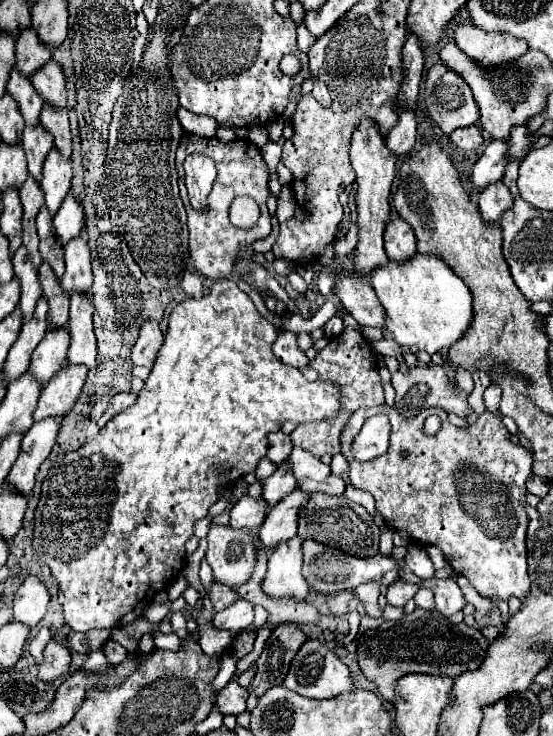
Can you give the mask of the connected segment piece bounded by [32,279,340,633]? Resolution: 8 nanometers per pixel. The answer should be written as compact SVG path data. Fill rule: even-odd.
M224 279L224 281L212 283L210 295L200 297L200 299L186 299L184 303L176 305L174 311L170 313L164 343L158 351L156 363L150 371L150 377L144 381L144 385L138 393L136 403L132 407L128 407L126 411L118 413L114 419L110 419L94 439L86 441L78 451L68 453L62 461L58 461L50 469L50 473L46 475L46 479L42 483L42 495L40 495L40 501L36 507L36 525L34 525L32 547L34 547L34 553L38 555L38 559L46 567L50 567L52 577L58 581L58 587L64 595L64 619L72 631L86 633L92 629L126 627L126 625L134 623L136 619L140 619L146 613L146 609L150 607L152 597L158 591L166 589L170 585L170 581L182 571L184 543L192 533L194 521L208 517L210 507L218 501L220 493L228 487L228 473L230 473L230 483L236 483L246 473L254 473L260 459L266 455L268 435L272 431L278 431L284 421L308 423L308 421L320 421L320 419L336 417L336 413L340 409L340 403L338 403L340 389L336 385L324 383L324 381L310 383L304 379L304 375L296 367L288 367L288 365L280 363L280 359L276 359L272 355L272 343L276 341L278 333L280 331L274 325L270 325L256 311L252 299L244 291L240 291L234 281Z

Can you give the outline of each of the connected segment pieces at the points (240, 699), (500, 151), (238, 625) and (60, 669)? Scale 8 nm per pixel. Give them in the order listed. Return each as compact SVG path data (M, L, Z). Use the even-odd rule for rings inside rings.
M230 679L230 683L218 693L218 709L224 715L240 715L246 711L246 699L248 691L238 685L236 679Z
M490 141L480 159L472 165L470 185L476 193L482 193L484 187L502 179L506 169L506 159L504 159L506 151L508 151L506 141Z
M240 599L234 605L230 605L224 611L214 615L214 627L228 629L232 633L246 629L252 621L254 621L254 603L250 603L246 599Z
M50 639L50 643L44 649L44 661L36 665L38 679L42 681L54 681L68 673L70 667L70 649L56 639Z

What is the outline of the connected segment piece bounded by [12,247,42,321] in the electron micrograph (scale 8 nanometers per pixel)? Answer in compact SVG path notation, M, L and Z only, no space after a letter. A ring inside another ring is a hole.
M20 247L14 253L12 265L14 265L14 277L20 281L20 303L18 303L18 307L22 309L22 319L28 321L28 319L32 319L36 303L42 297L38 273L32 267L32 261L30 261L28 251L24 247Z

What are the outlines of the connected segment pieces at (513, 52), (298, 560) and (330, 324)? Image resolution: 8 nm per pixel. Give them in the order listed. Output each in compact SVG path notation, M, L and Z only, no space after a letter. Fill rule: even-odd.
M470 21L456 25L454 41L468 57L472 57L472 61L480 63L482 67L512 63L528 51L524 41L504 33L486 33L474 27Z
M294 537L286 543L280 543L270 559L268 571L262 581L262 591L270 599L296 599L306 601L310 589L300 573L302 569L302 551L300 551L300 537Z
M332 317L323 327L324 333L327 337L335 337L340 335L344 329L342 318Z

